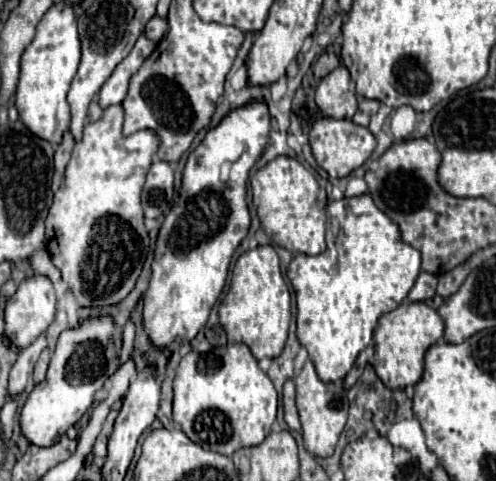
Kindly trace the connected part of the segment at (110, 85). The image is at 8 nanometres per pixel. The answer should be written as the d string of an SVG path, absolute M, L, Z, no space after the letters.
M142 35L134 49L130 51L130 55L118 63L118 67L114 69L114 73L110 75L110 79L102 85L100 89L100 105L102 109L106 109L108 105L118 105L124 101L126 93L128 93L128 85L130 85L130 77L140 69L140 65L144 63L144 59L154 51L156 43L150 41L146 35Z

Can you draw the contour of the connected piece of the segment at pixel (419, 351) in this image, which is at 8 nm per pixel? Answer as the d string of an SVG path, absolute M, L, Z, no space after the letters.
M402 303L398 309L380 317L374 331L374 371L382 383L396 391L406 385L416 385L424 371L424 355L430 345L434 345L444 335L444 321L426 303Z

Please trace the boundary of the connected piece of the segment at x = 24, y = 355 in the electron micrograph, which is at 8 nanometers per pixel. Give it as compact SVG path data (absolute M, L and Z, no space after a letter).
M40 335L32 345L18 351L18 359L10 371L10 383L8 383L8 395L10 397L16 397L24 391L26 381L32 375L32 369L34 369L44 347L46 347L46 337Z

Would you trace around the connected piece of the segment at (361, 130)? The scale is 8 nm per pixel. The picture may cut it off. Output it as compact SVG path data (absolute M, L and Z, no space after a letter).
M324 117L324 119L318 119L310 129L310 147L312 147L316 163L330 177L340 179L340 177L348 177L354 169L358 169L372 155L372 151L376 147L376 139L368 127L356 125L350 119L338 121L338 119Z

